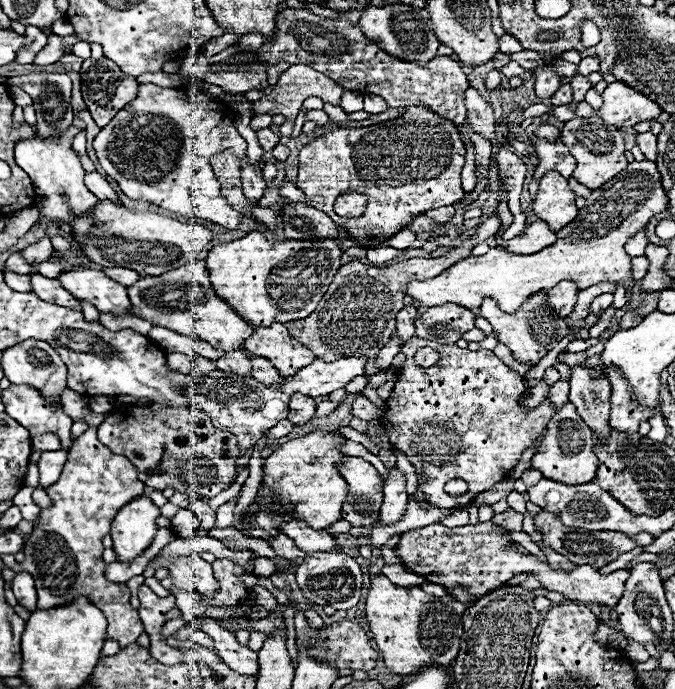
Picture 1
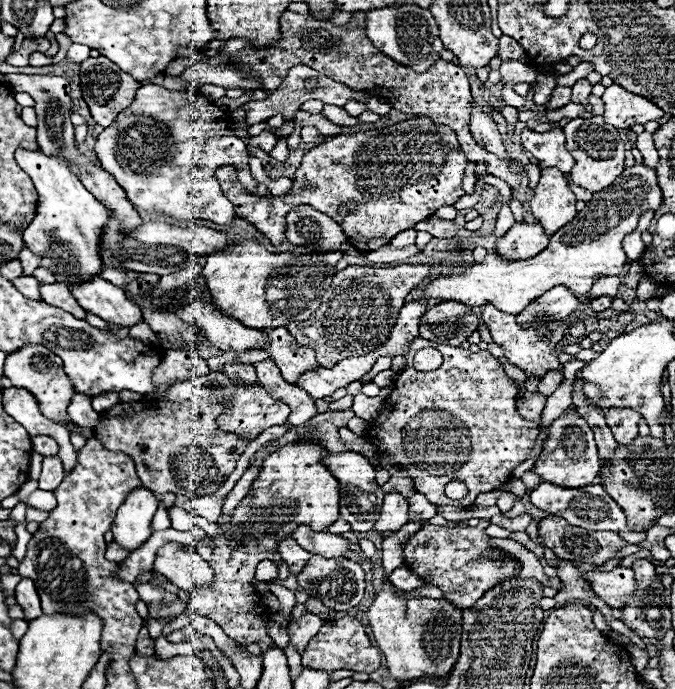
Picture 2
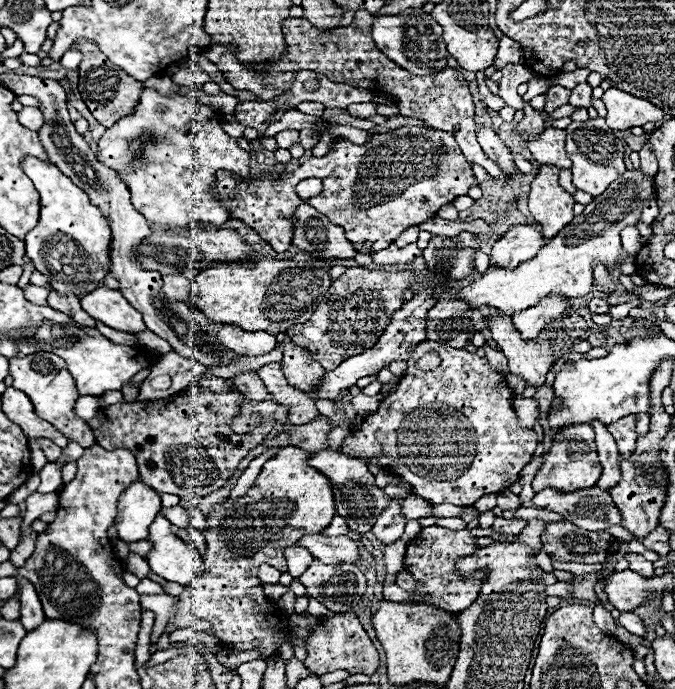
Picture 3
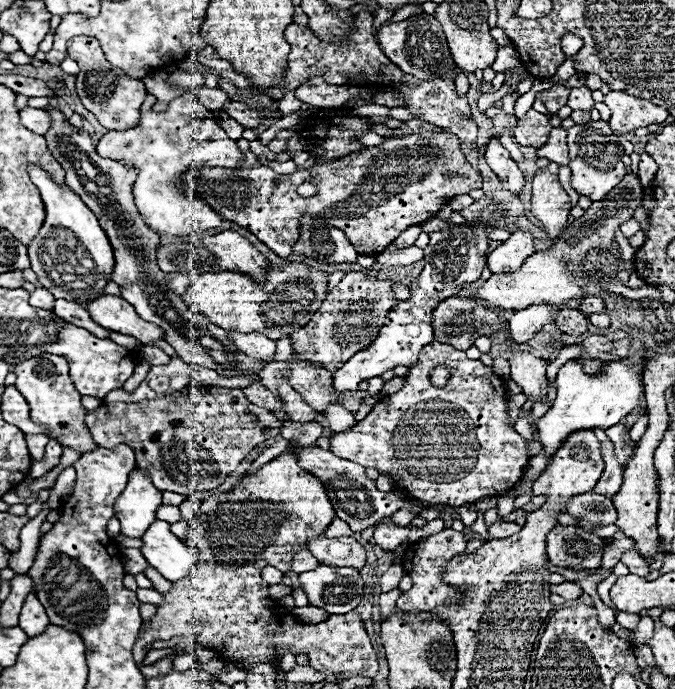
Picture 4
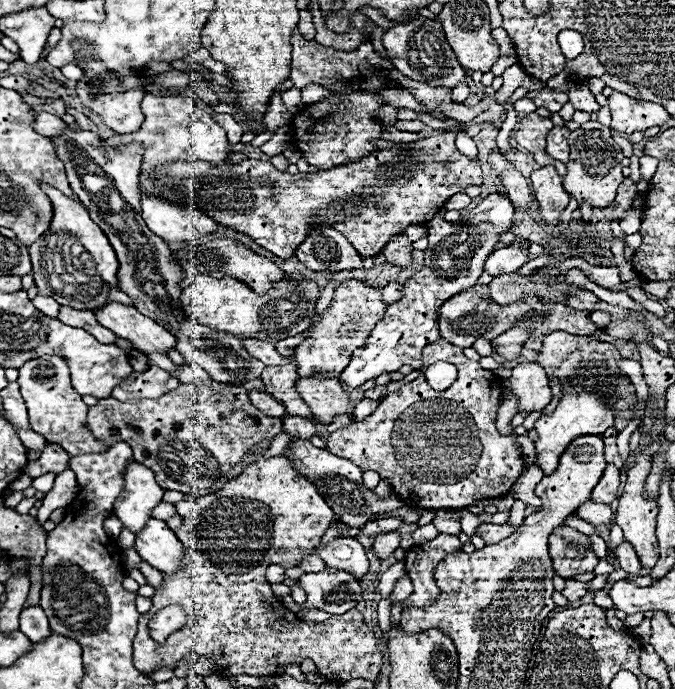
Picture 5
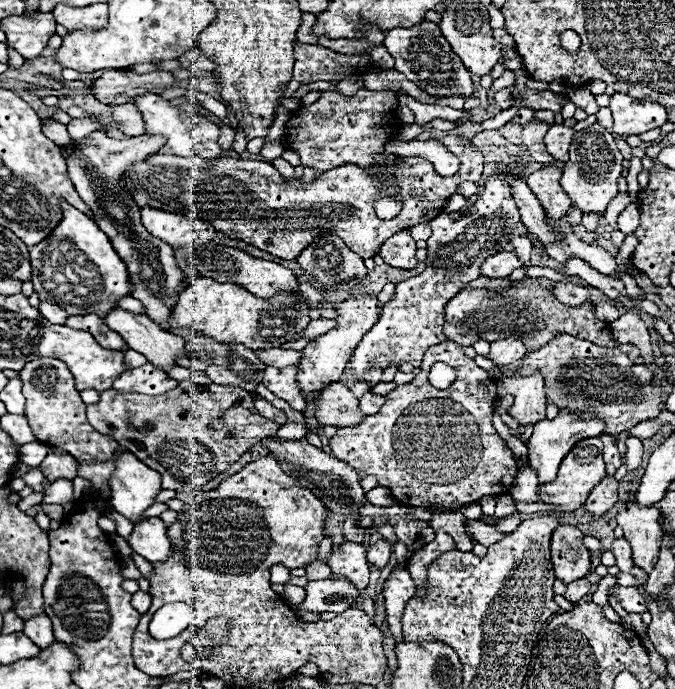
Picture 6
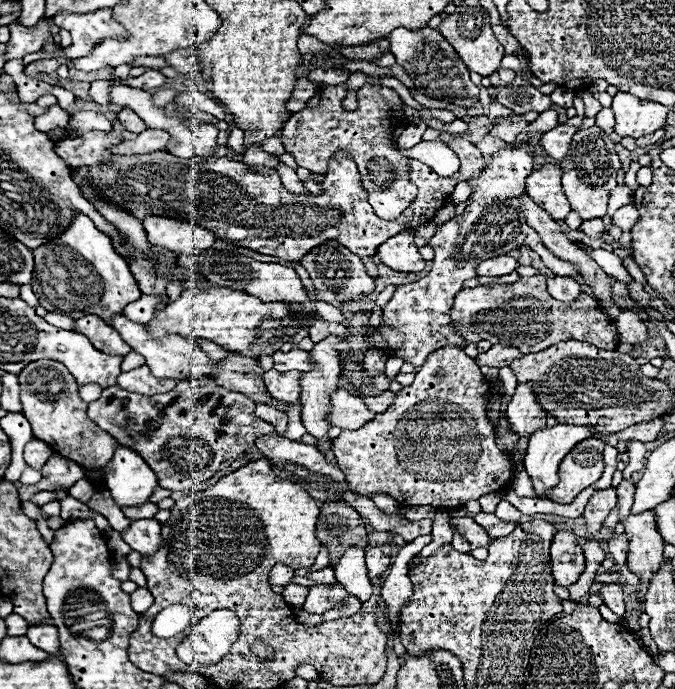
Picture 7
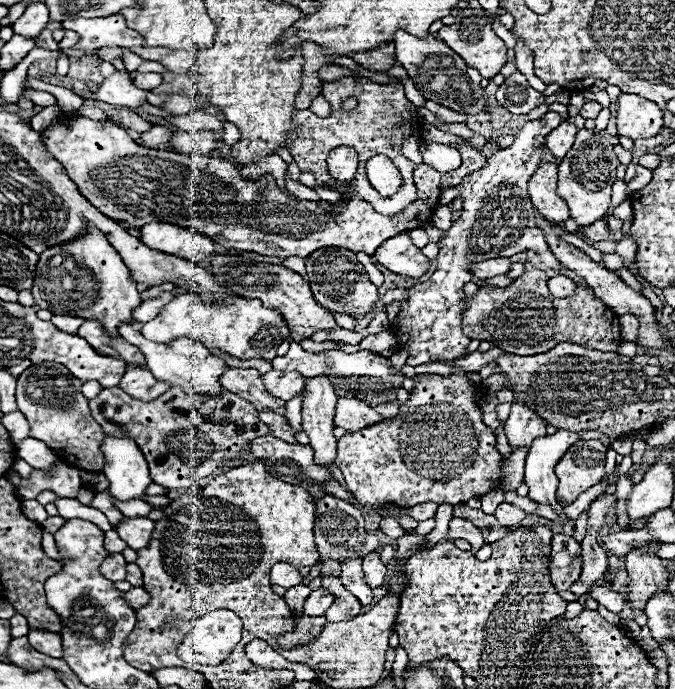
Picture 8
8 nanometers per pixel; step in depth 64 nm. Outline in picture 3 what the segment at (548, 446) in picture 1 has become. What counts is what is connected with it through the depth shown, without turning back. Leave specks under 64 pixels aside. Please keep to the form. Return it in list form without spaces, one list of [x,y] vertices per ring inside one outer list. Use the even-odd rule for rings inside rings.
[[[574,424],[558,432],[554,444],[550,446],[548,454],[544,456],[544,466],[538,470],[532,482],[532,488],[534,492],[540,492],[544,488],[552,488],[558,492],[578,492],[578,490],[584,490],[586,486],[596,486],[600,474],[602,474],[602,464],[598,460],[592,426]]]

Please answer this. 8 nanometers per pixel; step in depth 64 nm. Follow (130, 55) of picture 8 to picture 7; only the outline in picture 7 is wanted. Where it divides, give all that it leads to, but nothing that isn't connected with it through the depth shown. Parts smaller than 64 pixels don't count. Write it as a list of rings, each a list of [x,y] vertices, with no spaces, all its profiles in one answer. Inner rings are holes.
[[[155,56],[136,57],[130,65],[131,67],[145,66],[151,69],[159,69],[169,66],[162,57]]]

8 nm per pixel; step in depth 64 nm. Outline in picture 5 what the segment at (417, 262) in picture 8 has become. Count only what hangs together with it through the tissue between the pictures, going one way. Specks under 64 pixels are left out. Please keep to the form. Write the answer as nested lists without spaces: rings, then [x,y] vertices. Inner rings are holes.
[[[396,234],[386,242],[382,254],[394,266],[408,266],[412,262],[412,250],[412,242],[404,234]]]

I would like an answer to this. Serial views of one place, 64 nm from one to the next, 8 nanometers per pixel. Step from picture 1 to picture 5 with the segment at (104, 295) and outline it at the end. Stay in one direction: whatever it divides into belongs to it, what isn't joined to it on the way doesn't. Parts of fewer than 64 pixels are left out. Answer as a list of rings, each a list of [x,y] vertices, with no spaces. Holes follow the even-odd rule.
[[[108,302],[104,308],[96,310],[96,318],[98,322],[102,322],[102,326],[114,330],[114,334],[118,334],[120,338],[126,338],[128,342],[132,342],[132,348],[144,354],[160,352],[168,356],[170,350],[176,350],[178,340],[154,320],[142,316],[136,308]]]

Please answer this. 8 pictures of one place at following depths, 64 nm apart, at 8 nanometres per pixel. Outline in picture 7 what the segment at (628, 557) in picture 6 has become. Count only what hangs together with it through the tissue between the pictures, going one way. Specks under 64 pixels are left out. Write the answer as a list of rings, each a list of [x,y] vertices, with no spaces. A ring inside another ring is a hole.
[[[612,534],[612,538],[608,538],[608,552],[618,562],[618,568],[626,566],[626,554],[628,554],[626,534]]]

